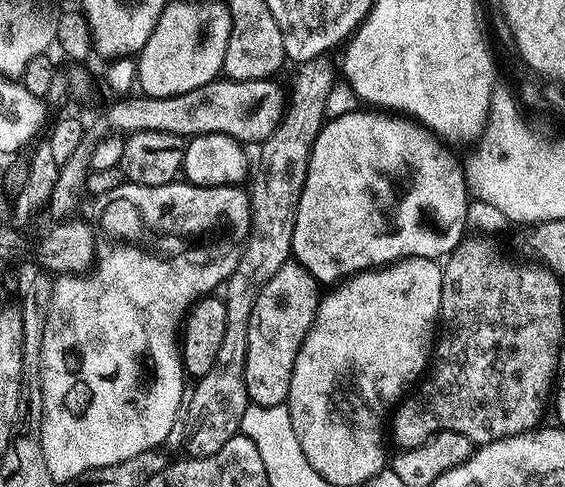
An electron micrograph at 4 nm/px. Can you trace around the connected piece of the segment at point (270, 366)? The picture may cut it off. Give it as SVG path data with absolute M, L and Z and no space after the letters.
M289 261L262 285L262 293L254 301L254 313L248 326L246 349L246 389L252 403L263 407L284 405L290 393L290 377L298 349L312 328L322 298L321 284L301 263Z

